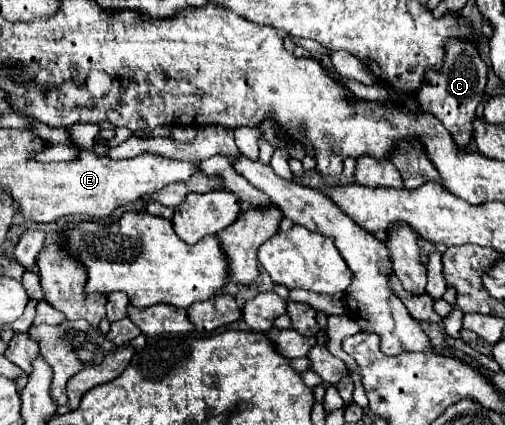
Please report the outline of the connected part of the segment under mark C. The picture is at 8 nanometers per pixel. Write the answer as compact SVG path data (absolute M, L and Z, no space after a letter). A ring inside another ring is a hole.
M452 39L446 45L442 69L440 71L426 69L422 87L416 95L420 107L424 111L430 111L434 117L438 117L462 149L466 149L470 145L470 137L472 137L470 123L476 115L478 103L484 99L486 81L488 81L488 65L484 63L484 59L480 55L478 45L472 41L464 41L464 39Z

